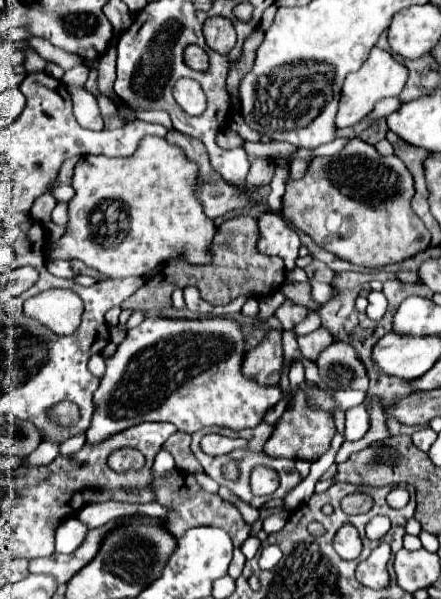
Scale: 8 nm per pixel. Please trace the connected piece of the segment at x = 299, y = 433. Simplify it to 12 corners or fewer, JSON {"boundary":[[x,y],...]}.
{"boundary":[[301,389],[275,425],[271,457],[317,461],[335,435],[331,413]]}

